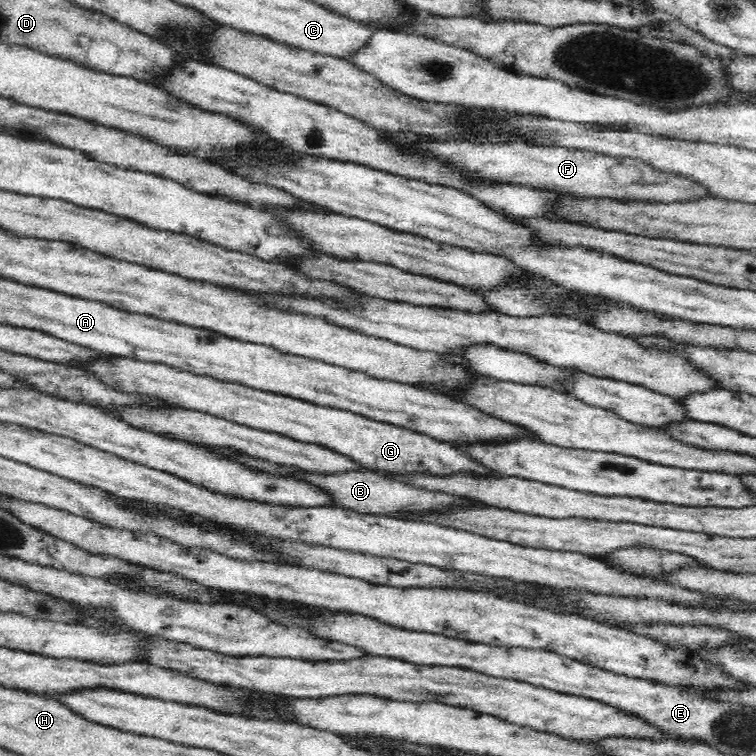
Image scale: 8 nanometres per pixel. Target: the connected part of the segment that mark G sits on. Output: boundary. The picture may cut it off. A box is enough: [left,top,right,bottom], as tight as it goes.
[78,358,504,479]

